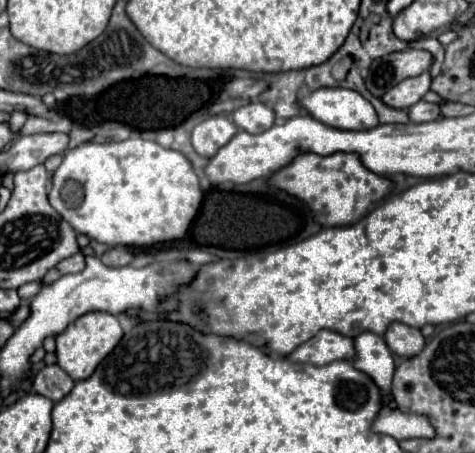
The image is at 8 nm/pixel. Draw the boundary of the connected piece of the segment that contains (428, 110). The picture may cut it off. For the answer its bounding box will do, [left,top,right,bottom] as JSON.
[409,101,441,123]

